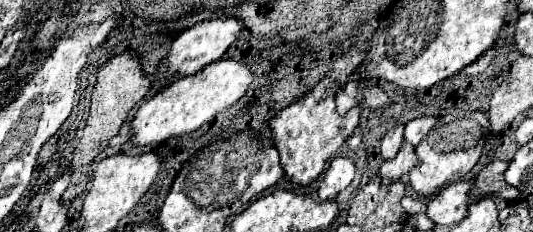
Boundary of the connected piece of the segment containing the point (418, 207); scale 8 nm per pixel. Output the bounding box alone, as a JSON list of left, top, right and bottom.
[402,196,426,216]

